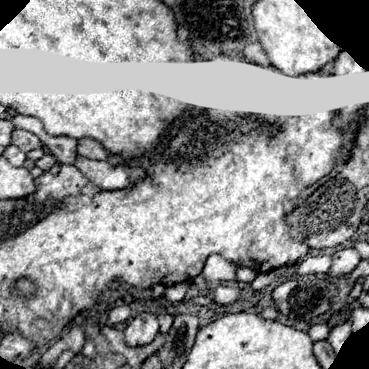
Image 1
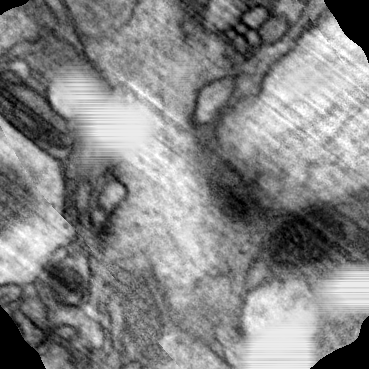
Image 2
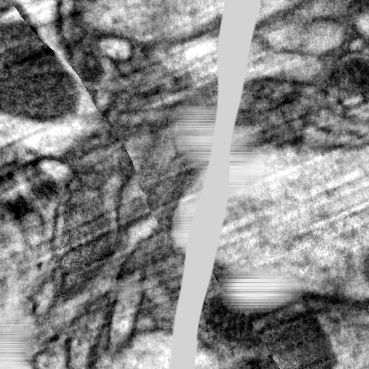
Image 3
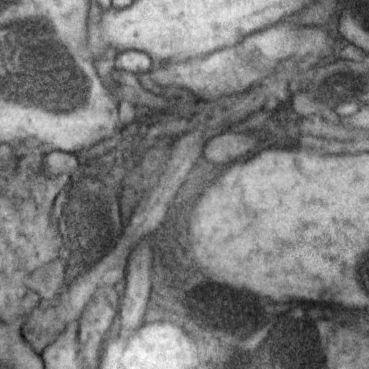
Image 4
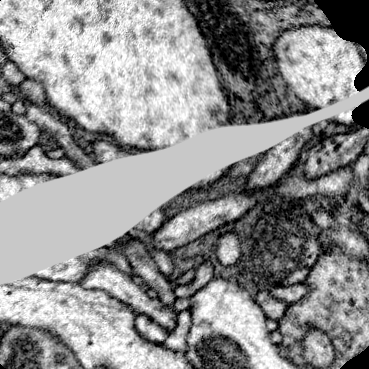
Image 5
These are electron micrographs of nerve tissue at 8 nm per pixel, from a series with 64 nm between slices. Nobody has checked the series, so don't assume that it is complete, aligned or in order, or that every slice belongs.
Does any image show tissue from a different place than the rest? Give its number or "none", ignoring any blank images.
none

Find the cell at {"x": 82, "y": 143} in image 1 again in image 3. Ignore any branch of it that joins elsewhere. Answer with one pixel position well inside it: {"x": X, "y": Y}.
{"x": 318, "y": 138}

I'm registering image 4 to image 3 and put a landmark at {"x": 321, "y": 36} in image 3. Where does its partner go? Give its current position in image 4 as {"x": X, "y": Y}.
{"x": 312, "y": 43}

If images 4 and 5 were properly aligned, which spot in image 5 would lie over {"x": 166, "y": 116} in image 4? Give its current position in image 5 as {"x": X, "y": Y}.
{"x": 164, "y": 272}

